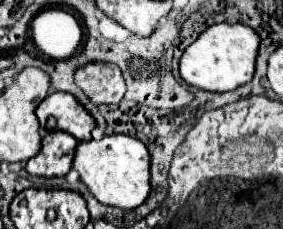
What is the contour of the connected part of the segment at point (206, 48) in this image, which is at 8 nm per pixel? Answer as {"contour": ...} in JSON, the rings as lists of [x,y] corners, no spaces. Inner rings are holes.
{"contour":[[[213,24],[199,34],[199,38],[185,48],[179,60],[181,78],[195,88],[209,92],[227,92],[247,84],[255,74],[255,58],[261,38],[245,24]]]}

